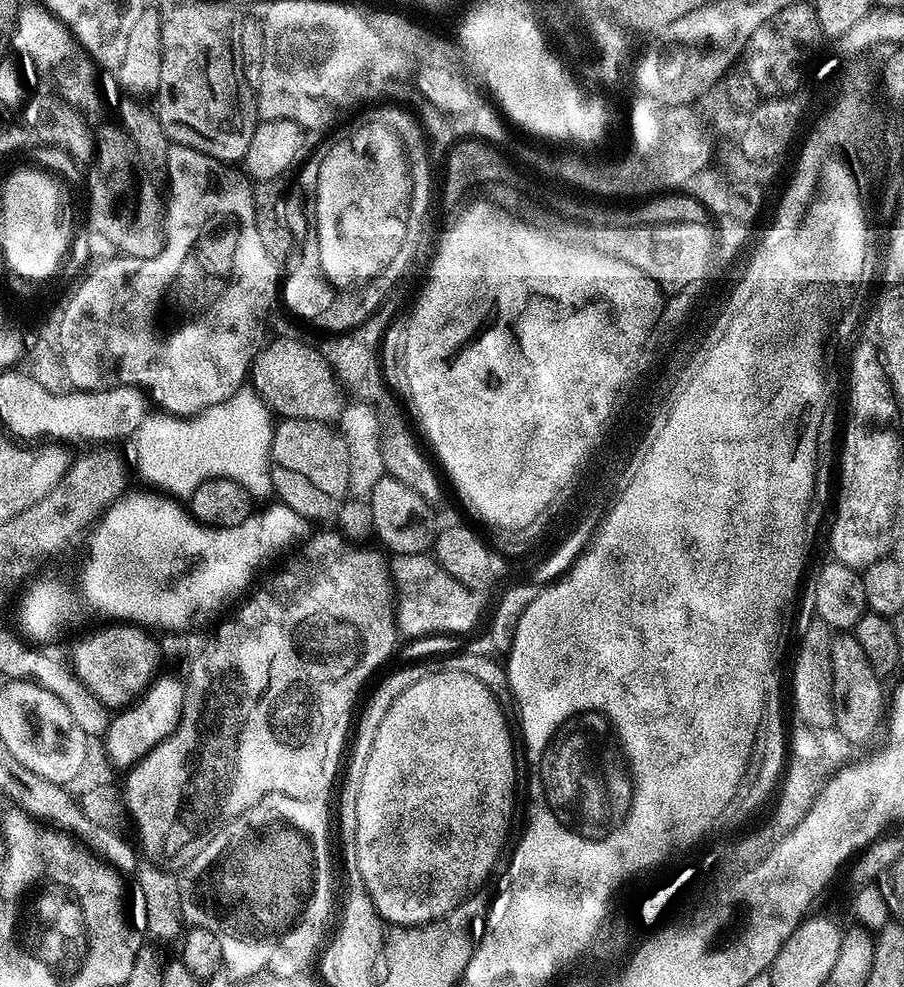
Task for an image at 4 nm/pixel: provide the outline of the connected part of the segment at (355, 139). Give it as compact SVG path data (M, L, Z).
M361 126L353 136L348 136L345 140L340 140L332 149L324 152L321 160L321 168L318 170L317 182L314 185L316 192L316 225L314 231L318 242L318 254L320 255L320 271L324 274L324 279L336 290L347 290L353 286L365 284L370 278L379 274L390 262L390 258L398 255L398 246L405 237L407 222L407 210L411 202L412 181L409 179L408 157L405 155L403 145L394 133L386 129L378 129L371 126Z

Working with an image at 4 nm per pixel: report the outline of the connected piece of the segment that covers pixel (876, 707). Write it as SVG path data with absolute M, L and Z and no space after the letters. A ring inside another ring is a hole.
M836 634L832 638L832 698L834 714L838 715L838 728L849 736L853 746L865 745L868 735L880 710L880 694L883 692L882 678L873 672L866 650L858 646L854 634Z

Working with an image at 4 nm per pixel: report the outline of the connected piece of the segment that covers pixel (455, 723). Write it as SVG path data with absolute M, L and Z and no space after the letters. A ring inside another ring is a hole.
M439 672L438 674L430 674L426 678L422 678L422 682L414 682L414 686L410 686L410 690L406 690L406 694L402 694L402 698L398 698L398 702L394 702L394 706L390 706L390 710L386 713L386 718L382 718L382 722L376 728L374 734L374 746L370 746L370 758L366 758L366 770L362 773L362 786L358 786L358 790L354 793L354 813L356 812L356 832L354 839L357 850L358 870L361 872L362 884L366 886L366 890L370 894L370 898L374 902L374 906L380 911L380 915L391 924L406 924L415 926L418 924L428 924L431 920L442 920L456 906L463 904L469 899L462 888L466 888L466 884L472 880L472 885L477 890L483 889L484 879L492 872L492 867L496 864L496 859L500 856L500 851L504 848L504 843L508 840L508 827L512 824L512 807L516 804L516 756L518 760L518 752L512 749L512 732L508 729L508 720L504 717L501 701L494 698L494 694L490 694L490 690L486 690L486 686L482 686L482 682L478 682L478 678L470 678L470 674L462 674L461 672Z

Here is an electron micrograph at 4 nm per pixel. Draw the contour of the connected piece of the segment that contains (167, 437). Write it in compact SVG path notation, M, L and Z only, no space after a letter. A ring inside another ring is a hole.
M245 386L230 398L210 406L197 416L183 418L167 414L148 414L141 425L132 433L132 456L136 459L136 468L140 476L148 484L153 484L161 493L172 498L191 497L192 492L202 482L207 480L233 480L238 482L253 498L273 495L272 470L268 462L272 434L274 431L274 416L263 400L251 387Z

